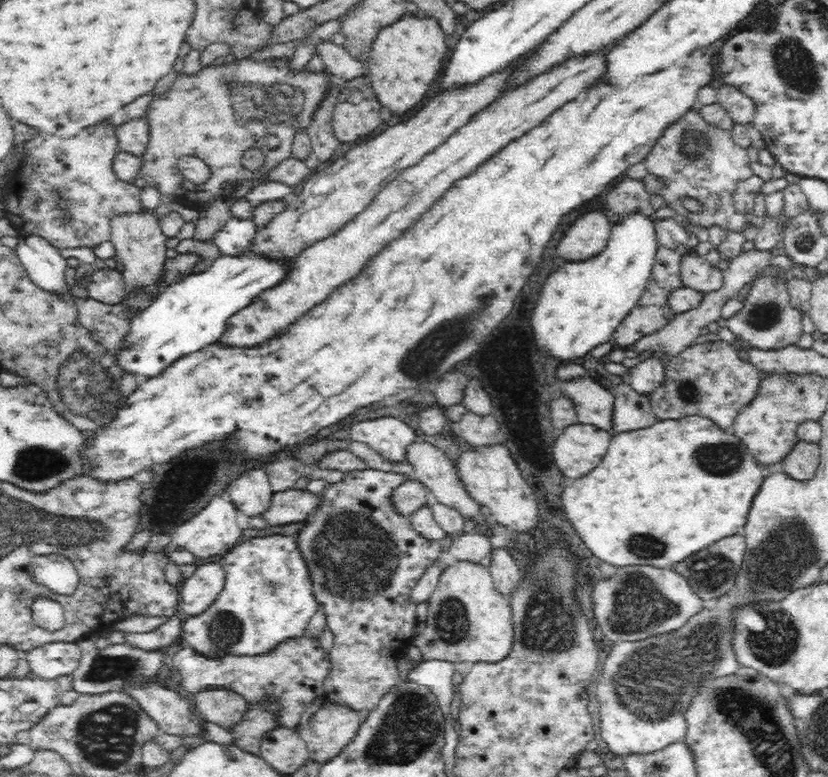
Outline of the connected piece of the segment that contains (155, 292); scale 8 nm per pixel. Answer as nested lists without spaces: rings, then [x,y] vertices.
[[[189,251],[186,253],[177,253],[174,258],[165,258],[160,276],[155,282],[153,290],[145,292],[144,297],[148,297],[148,301],[151,299],[157,299],[160,294],[164,293],[164,290],[168,289],[168,286],[175,285],[176,282],[182,281],[183,278],[194,274],[200,267],[200,262],[203,262],[203,255],[196,253],[195,251]]]

